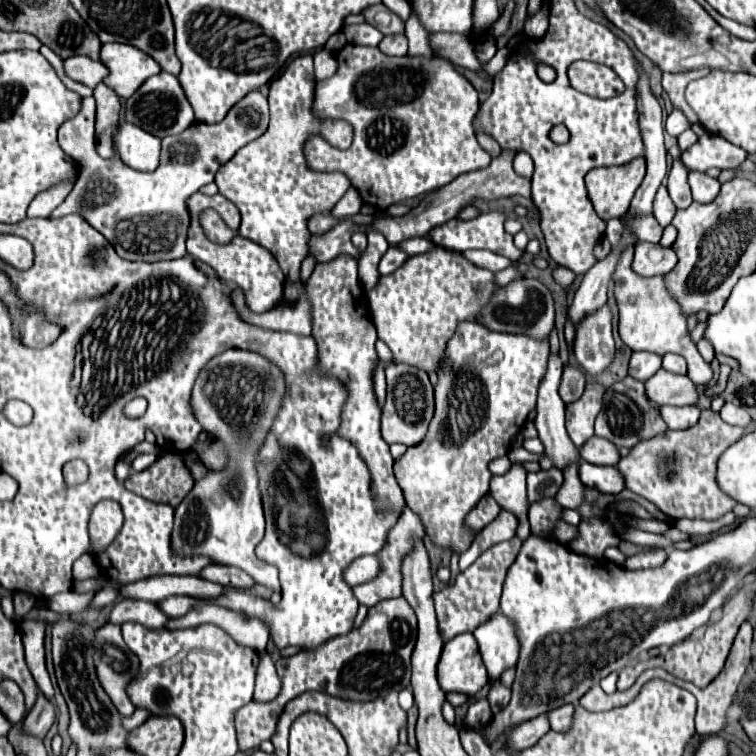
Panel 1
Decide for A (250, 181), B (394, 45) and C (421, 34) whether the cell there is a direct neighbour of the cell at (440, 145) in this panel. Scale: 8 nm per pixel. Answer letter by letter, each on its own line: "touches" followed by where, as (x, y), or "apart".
A: touches (326, 140)
B: touches (389, 55)
C: touches (419, 56)

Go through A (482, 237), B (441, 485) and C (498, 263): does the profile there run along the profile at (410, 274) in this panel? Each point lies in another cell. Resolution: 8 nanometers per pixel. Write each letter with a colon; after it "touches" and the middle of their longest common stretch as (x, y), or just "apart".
A: touches (448, 249)
B: touches (451, 338)
C: touches (477, 265)

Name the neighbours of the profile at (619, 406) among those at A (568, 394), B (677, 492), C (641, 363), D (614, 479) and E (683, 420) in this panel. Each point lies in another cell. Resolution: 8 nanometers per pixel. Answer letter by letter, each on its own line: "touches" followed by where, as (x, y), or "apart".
A: apart
B: touches (648, 438)
C: touches (635, 379)
D: apart
E: touches (662, 418)

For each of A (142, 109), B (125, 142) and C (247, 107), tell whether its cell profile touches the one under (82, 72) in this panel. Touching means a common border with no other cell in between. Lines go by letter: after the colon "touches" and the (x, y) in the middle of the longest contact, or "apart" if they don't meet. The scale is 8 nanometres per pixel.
A: apart
B: apart
C: touches (74, 79)

